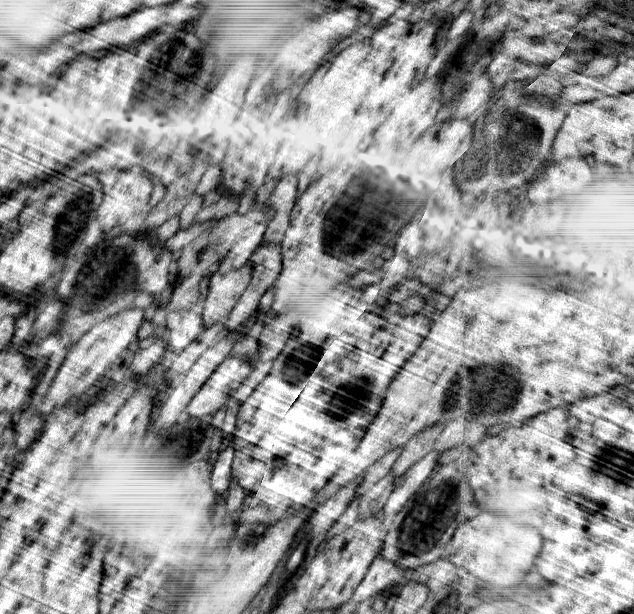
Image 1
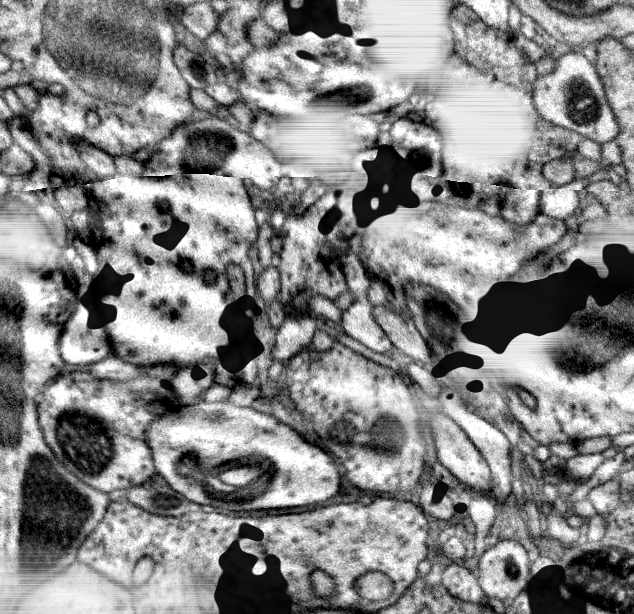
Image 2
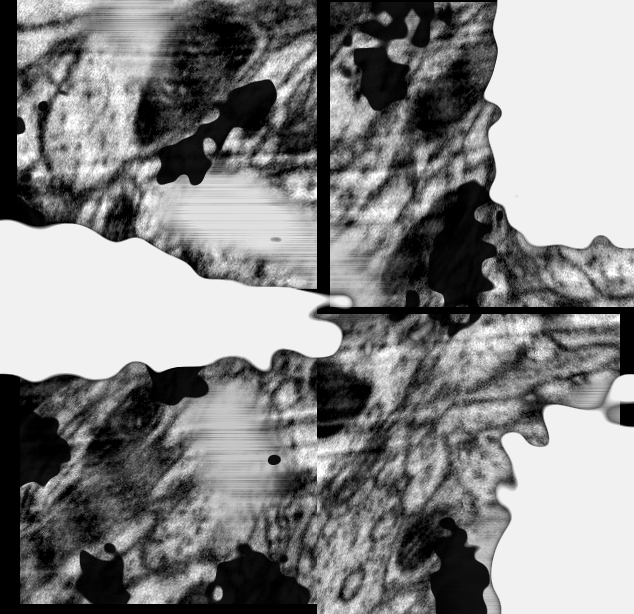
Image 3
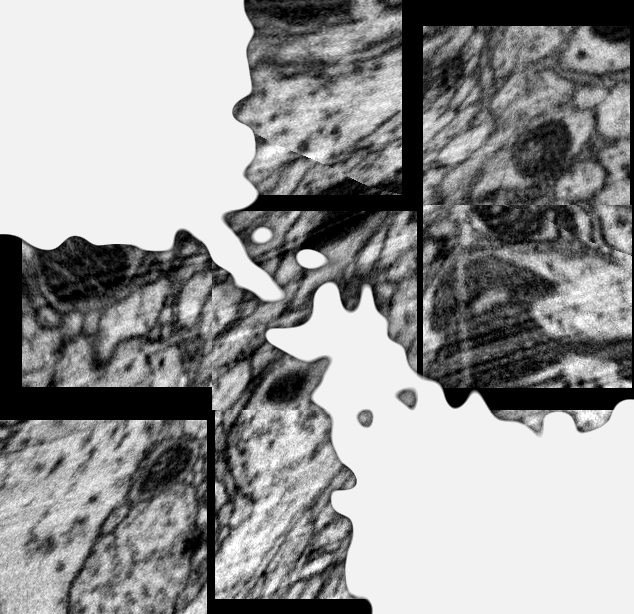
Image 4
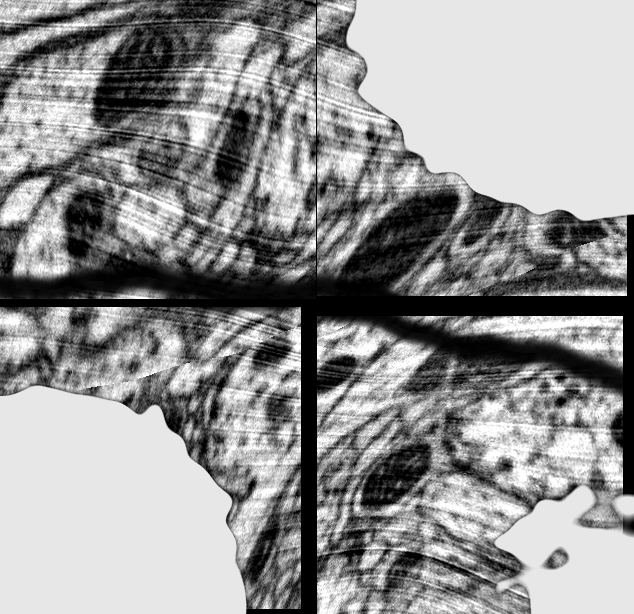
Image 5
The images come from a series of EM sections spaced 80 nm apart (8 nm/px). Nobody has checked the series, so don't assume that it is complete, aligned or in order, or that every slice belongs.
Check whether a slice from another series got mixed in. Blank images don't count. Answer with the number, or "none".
2

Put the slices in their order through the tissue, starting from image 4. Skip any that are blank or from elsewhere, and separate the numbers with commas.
4, 5, 1, 3

